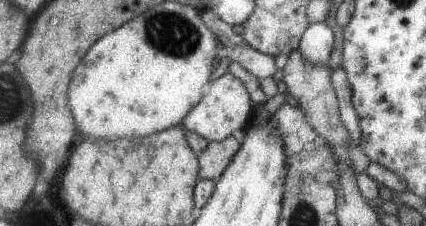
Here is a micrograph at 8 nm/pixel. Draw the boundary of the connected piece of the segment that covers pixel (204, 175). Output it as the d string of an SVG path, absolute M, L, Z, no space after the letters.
M233 135L220 141L208 143L207 148L198 156L199 178L218 181L239 147L240 144Z

